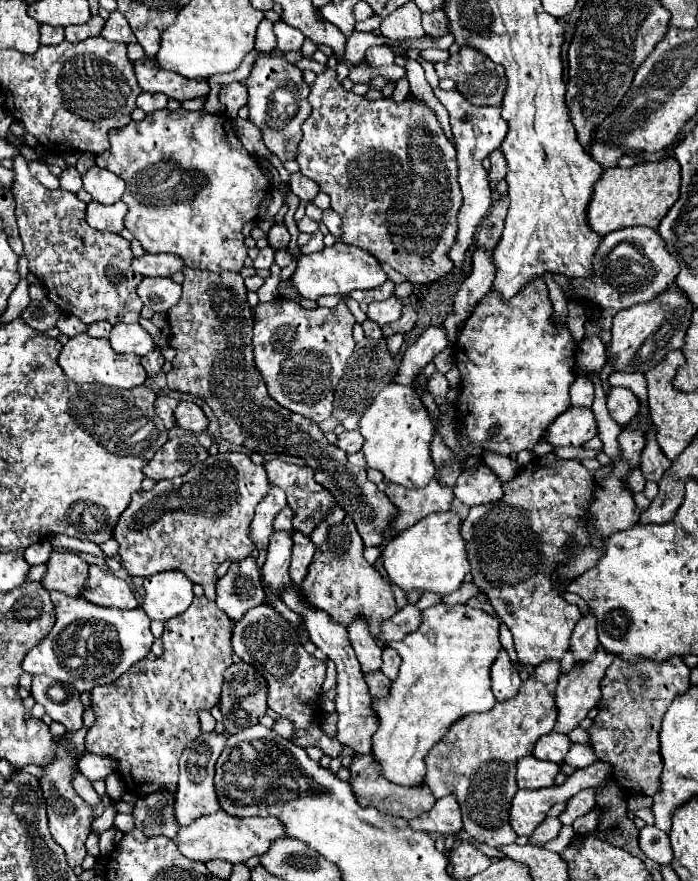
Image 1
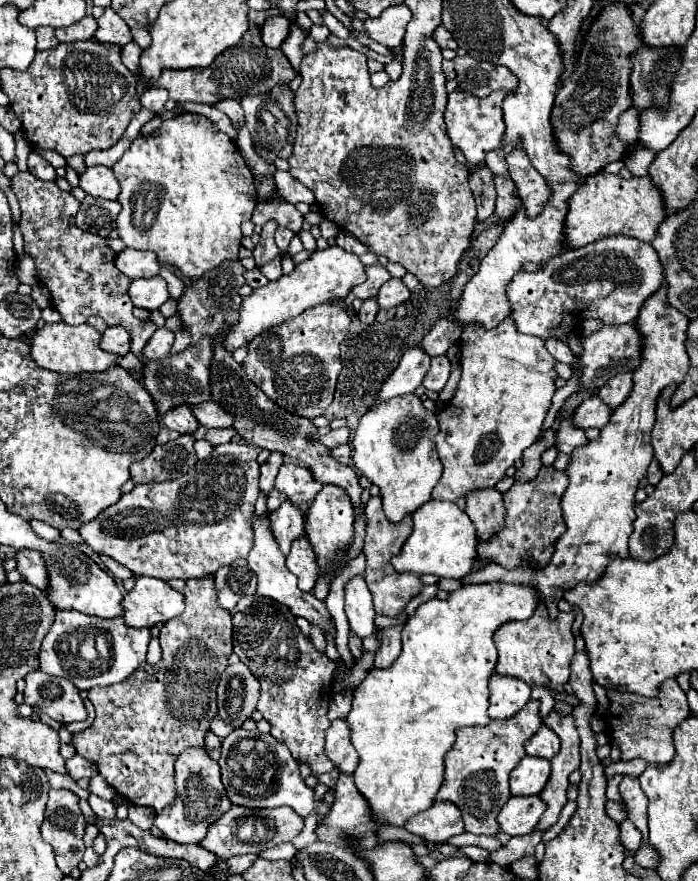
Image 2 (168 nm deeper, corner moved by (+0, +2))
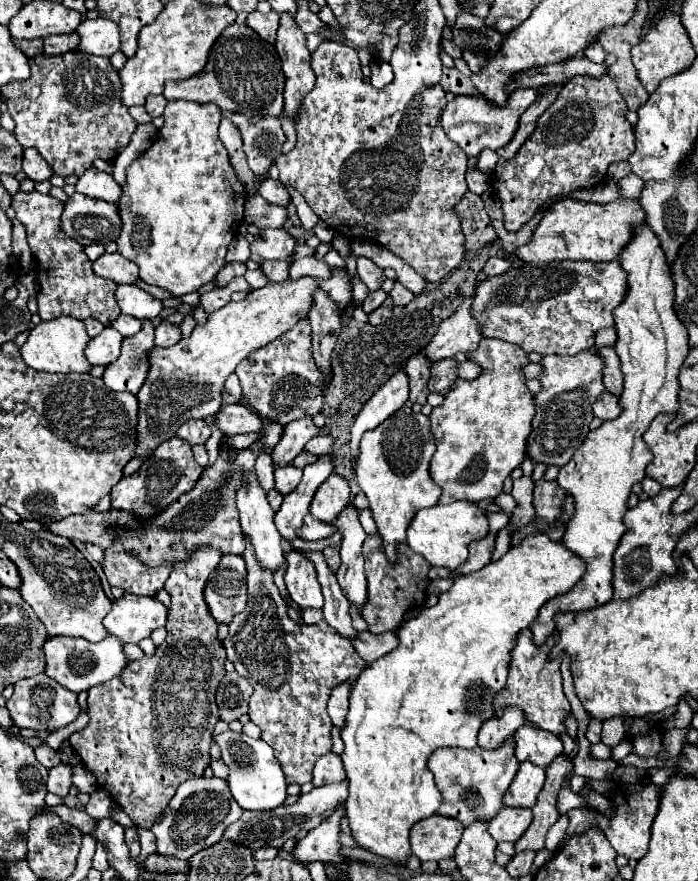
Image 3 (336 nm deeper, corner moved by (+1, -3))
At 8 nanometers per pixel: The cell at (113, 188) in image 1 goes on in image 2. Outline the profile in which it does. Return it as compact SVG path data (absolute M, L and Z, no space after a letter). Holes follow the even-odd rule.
M91 166L85 168L85 172L79 176L79 186L85 190L85 194L105 198L105 200L117 200L121 188L119 182L113 176L113 170L107 166Z

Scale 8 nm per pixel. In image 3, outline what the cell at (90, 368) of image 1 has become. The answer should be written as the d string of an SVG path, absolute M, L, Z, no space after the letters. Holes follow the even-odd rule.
M58 317L52 321L42 321L40 325L36 325L26 343L20 347L22 359L28 367L36 369L36 371L46 371L46 373L88 373L90 361L86 361L84 349L88 345L90 337L86 333L86 327L82 321L74 319L74 317Z

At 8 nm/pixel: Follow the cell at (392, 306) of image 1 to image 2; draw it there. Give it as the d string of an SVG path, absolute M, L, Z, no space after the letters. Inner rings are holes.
M391 278L389 282L385 282L385 284L381 286L377 300L379 300L379 306L387 310L387 308L395 308L395 306L407 302L409 296L411 296L411 292L409 292L407 286L401 282L401 278Z

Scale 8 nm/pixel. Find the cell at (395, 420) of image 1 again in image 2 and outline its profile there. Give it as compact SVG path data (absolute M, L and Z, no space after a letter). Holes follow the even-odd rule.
M415 394L377 404L359 420L351 442L353 464L361 476L379 488L383 512L391 524L401 522L407 514L431 500L431 490L441 478L441 462L435 448L437 432L435 414L425 410L421 398Z

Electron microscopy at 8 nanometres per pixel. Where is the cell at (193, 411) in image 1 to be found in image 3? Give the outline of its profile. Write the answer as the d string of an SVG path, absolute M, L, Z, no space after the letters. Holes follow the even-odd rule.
M234 403L234 405L224 405L214 419L214 425L224 433L224 435L238 435L238 433L254 433L258 431L262 425L262 421L258 419L258 415L244 407L242 403Z

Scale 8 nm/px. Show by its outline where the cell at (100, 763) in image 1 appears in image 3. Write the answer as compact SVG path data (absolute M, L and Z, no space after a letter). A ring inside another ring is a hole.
M60 763L58 767L50 769L46 785L48 785L50 793L66 797L68 791L70 791L70 787L72 787L72 767L66 765L66 763Z

